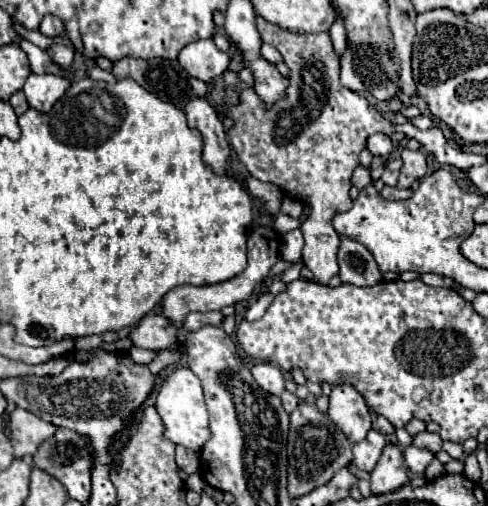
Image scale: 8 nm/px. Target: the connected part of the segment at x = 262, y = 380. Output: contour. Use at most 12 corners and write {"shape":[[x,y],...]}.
{"shape":[[256,363],[254,381],[268,393],[284,391],[282,371],[272,363]]}

